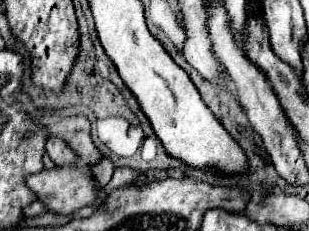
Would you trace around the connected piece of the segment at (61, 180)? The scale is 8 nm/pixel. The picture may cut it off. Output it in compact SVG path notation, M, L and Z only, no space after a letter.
M54 167L54 169L44 169L36 175L26 177L26 185L36 193L36 199L44 203L46 211L56 213L56 215L70 215L86 205L90 205L96 199L98 185L92 179L90 171L86 167Z

